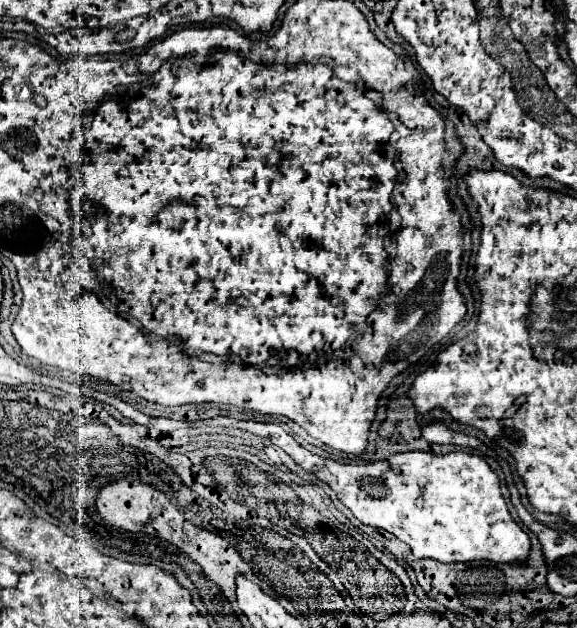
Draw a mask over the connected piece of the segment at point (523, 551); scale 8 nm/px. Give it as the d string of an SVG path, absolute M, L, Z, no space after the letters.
M288 435L278 439L278 445L300 467L328 483L358 521L396 535L412 547L416 557L430 557L440 563L486 559L528 567L530 537L512 521L498 475L476 453L456 453L462 457L456 459L456 465L454 453L436 455L430 451L398 453L388 461L368 465L346 465L304 449Z

